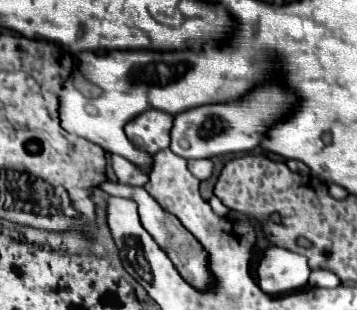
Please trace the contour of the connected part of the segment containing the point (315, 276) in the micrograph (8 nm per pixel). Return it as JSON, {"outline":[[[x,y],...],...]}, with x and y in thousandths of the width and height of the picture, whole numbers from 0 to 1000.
{"outline":[[[882,868],[871,874],[866,919],[871,926],[944,926],[955,906],[944,887],[933,887],[922,868]]]}

